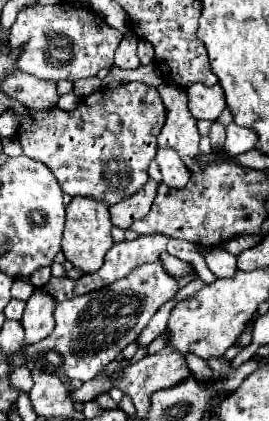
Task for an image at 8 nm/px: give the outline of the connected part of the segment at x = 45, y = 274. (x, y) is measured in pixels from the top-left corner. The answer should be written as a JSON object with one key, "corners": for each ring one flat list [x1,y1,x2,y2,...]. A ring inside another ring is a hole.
{"corners":[[41,267,39,271,33,271,33,273,31,273,31,283,33,283,35,287,47,285,49,279,51,279,51,267]]}

